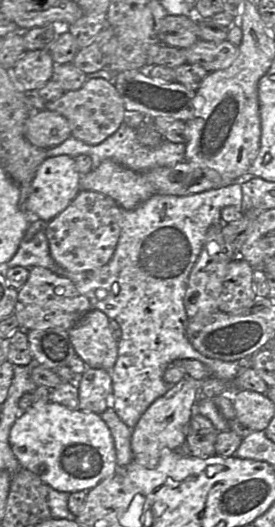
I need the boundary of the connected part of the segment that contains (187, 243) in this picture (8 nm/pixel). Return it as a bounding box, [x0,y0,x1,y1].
[42,183,242,429]

